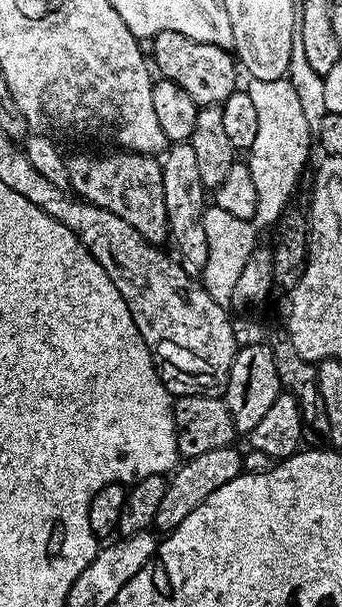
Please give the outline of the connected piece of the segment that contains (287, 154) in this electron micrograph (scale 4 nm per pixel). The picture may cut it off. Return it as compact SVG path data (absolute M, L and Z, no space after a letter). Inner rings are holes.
M290 79L251 80L249 84L248 92L252 95L259 122L256 140L248 150L248 164L258 200L254 213L262 213L262 221L277 222L278 218L287 212L291 204L290 196L306 169L310 145L312 149L312 121L306 118L302 97Z

